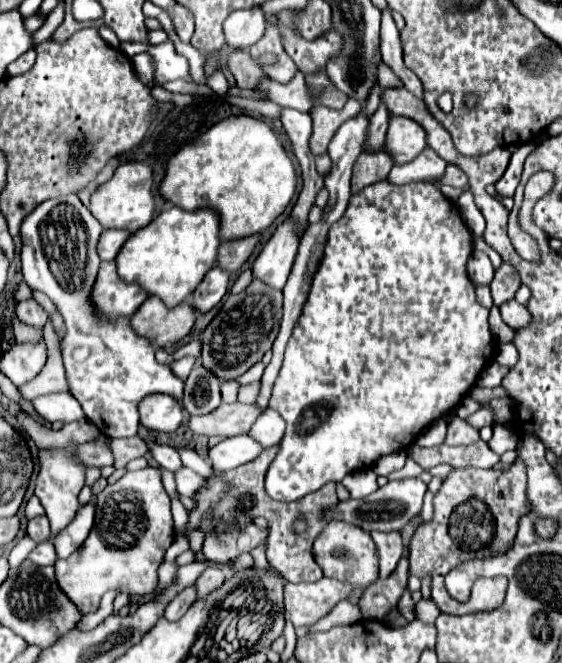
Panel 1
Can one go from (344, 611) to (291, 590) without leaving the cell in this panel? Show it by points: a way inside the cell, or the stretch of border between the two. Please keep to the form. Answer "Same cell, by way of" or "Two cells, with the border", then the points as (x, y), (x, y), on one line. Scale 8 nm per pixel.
Two cells, with the border (309, 627), (322, 617), (325, 617), (336, 606), (336, 603), (339, 603), (341, 600), (349, 600)

